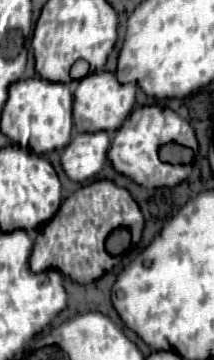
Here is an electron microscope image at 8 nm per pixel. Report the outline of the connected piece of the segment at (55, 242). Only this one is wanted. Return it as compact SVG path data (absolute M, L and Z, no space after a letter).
M108 179L84 185L60 205L56 217L38 233L30 255L30 269L40 273L54 267L72 277L76 283L92 283L106 273L102 265L102 253L106 253L104 241L116 227L126 227L132 237L140 241L144 219L132 195Z

